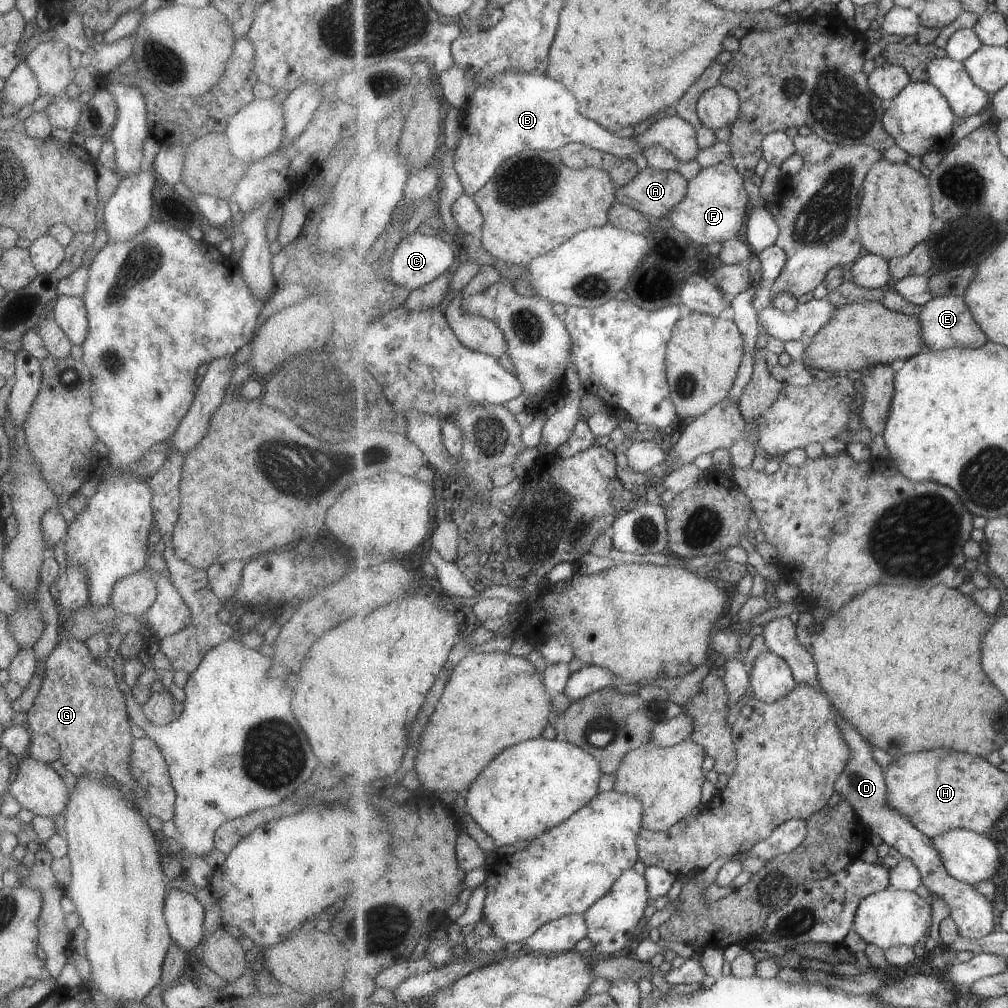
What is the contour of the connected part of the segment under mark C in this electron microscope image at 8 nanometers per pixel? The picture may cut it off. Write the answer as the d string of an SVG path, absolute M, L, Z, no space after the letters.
M410 232L398 243L393 254L389 260L389 276L392 282L409 292L433 282L442 274L452 270L458 260L456 241L441 234L425 235Z

